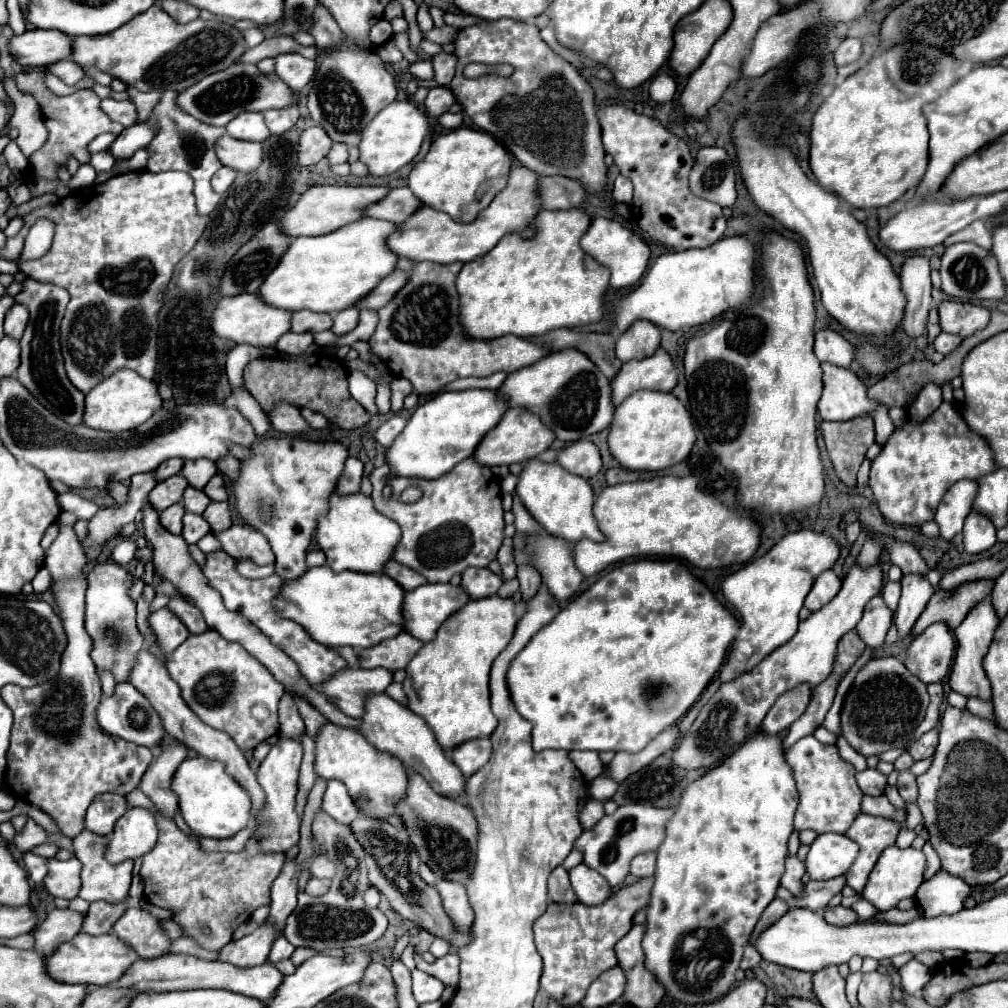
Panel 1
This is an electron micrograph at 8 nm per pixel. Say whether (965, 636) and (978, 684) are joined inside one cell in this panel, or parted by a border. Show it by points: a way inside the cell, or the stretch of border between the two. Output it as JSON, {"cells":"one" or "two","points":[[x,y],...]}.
{"cells":"one","points":[[976,674]]}

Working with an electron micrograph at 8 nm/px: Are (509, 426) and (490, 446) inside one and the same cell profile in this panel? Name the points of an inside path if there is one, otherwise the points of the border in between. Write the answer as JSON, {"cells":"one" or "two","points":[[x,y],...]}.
{"cells":"one","points":[[501,437]]}

